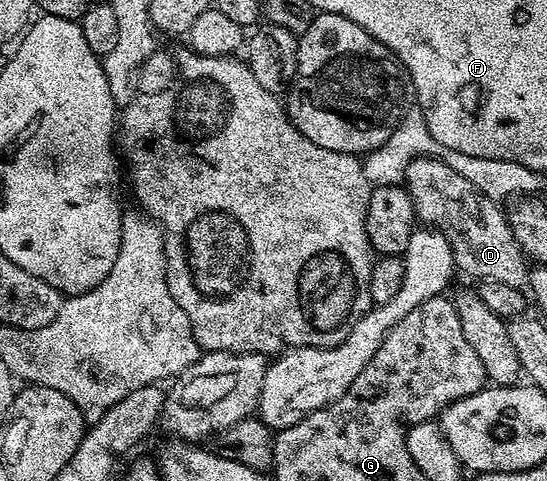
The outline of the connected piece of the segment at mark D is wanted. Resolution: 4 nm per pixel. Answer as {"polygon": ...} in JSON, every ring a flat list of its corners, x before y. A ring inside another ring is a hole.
{"polygon":[[417,156,407,166,404,187,420,223,443,233,452,248,454,267,476,281,506,283,520,292,528,291,529,269,504,209,473,186,463,174,434,156]]}

